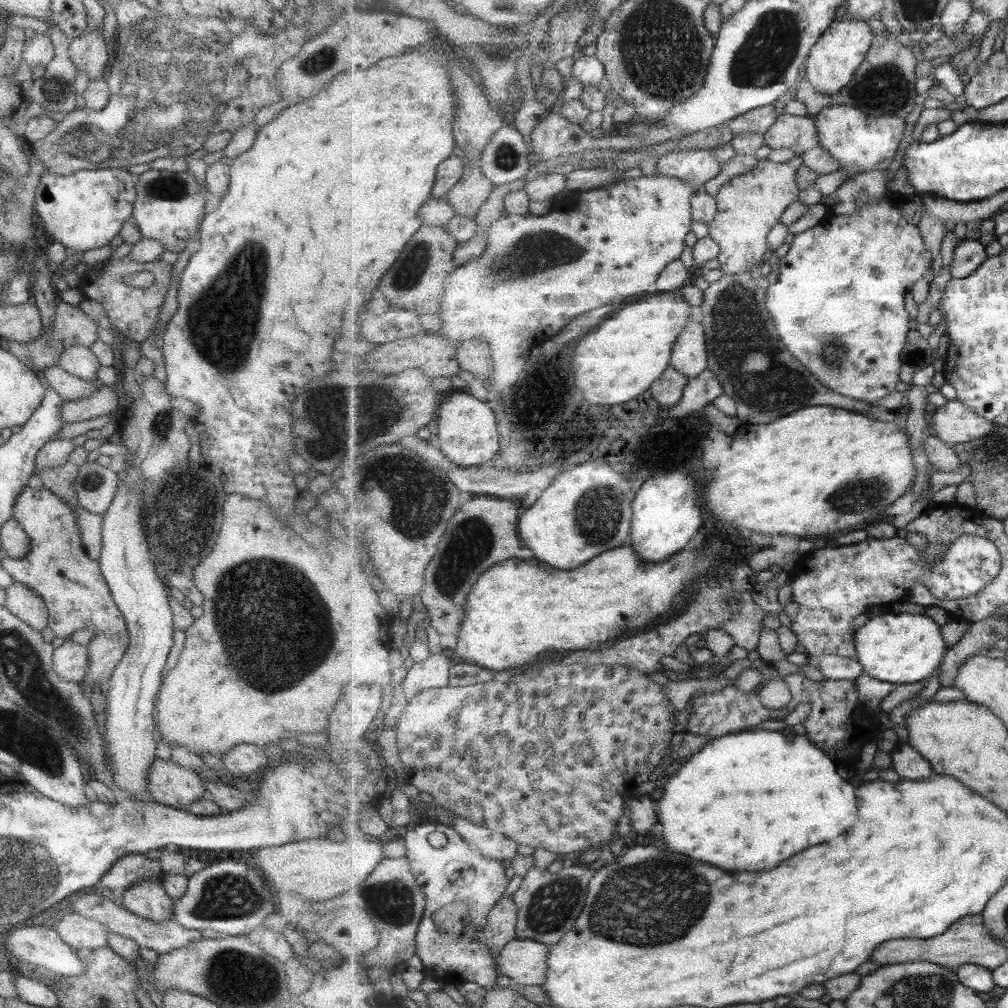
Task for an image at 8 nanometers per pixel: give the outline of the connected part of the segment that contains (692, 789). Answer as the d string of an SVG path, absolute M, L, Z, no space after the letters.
M762 730L762 731L744 731L730 734L724 737L714 738L711 744L706 746L699 754L693 755L686 760L686 763L676 774L665 784L665 794L659 803L659 822L666 828L663 830L666 836L668 848L676 852L684 852L696 860L704 860L708 864L726 868L726 870L774 870L778 868L784 860L796 856L802 850L808 850L818 844L826 844L832 840L838 840L840 836L848 834L850 828L856 826L858 822L858 788L852 786L850 780L840 776L838 772L839 762L836 762L822 748L818 747L809 736L796 735L793 740L788 740L784 732Z

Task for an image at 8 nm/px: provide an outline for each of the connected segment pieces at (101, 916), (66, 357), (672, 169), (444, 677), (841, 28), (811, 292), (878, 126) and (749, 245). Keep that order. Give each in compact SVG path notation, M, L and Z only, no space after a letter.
M103 890L92 894L84 894L67 907L86 918L100 921L102 926L108 929L108 932L116 932L116 934L121 934L122 936L126 936L126 938L132 938L140 947L150 948L150 950L155 950L160 955L182 948L182 946L190 944L192 940L200 940L200 938L207 936L207 933L201 930L184 928L184 926L180 925L173 918L162 922L146 920L146 918L130 912L124 906L115 904L108 892L104 892Z
M68 345L60 353L56 365L69 374L86 381L96 380L101 366L100 359L94 355L92 349L82 345Z
M688 148L664 155L659 160L657 174L690 181L700 192L704 184L722 173L722 165L715 149Z
M448 651L432 654L424 662L410 665L407 678L403 681L407 700L414 700L414 696L422 694L428 688L444 688L451 683L452 669L455 666Z
M847 14L843 20L836 20L824 33L819 45L812 49L807 66L807 78L818 92L825 95L838 96L855 80L856 73L867 60L870 49L873 48L877 34L868 21L860 20Z
M884 196L878 202L868 202L856 214L830 215L821 226L815 226L805 235L796 236L791 251L786 258L781 258L778 282L767 289L769 292L768 308L776 320L775 324L786 346L813 374L816 374L816 378L820 378L826 386L830 386L832 390L836 390L844 396L850 396L860 401L877 402L886 398L888 394L892 394L894 390L898 390L900 382L903 382L903 354L908 346L910 333L914 329L914 322L910 321L910 312L906 310L906 296L908 296L908 292L912 294L914 284L924 280L924 273L928 272L930 265L934 264L934 261L932 263L933 258L934 256L926 250L926 242L922 238L918 225L904 222L899 206L893 203L891 196Z
M837 102L828 106L816 116L818 133L822 139L822 146L832 151L836 158L842 161L847 181L856 179L860 173L866 173L880 168L881 160L892 160L898 156L902 148L902 140L906 136L906 119L900 116L872 116L856 106L846 106Z
M763 154L759 156L758 164L750 171L732 179L725 184L717 196L719 213L711 222L711 236L721 247L721 271L725 274L737 274L749 272L754 266L765 265L767 257L771 254L769 237L775 226L782 221L782 216L790 208L792 203L798 201L801 196L801 188L798 184L799 170L805 165L803 156L794 157L791 161L779 163Z

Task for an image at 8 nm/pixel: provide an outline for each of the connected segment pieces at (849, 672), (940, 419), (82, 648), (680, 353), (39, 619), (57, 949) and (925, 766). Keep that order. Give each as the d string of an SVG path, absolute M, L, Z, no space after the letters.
M839 654L811 656L811 663L823 672L826 679L837 681L857 680L866 672L864 664L856 657L843 657Z
M959 399L938 408L931 422L934 434L952 446L988 437L999 426Z
M65 640L53 652L54 671L64 680L81 683L88 672L88 645Z
M699 314L691 320L675 344L672 365L680 373L696 378L709 369L710 351L708 351L707 336L706 327Z
M13 583L6 589L4 606L20 620L42 632L48 626L48 609L42 597L22 583Z
M26 925L24 928L8 927L7 940L4 947L13 953L13 961L20 965L29 963L31 965L42 966L45 973L51 976L76 976L86 970L84 961L80 959L78 950L68 945L58 931L51 925Z
M902 742L893 752L894 769L905 779L922 781L935 776L935 766L910 743Z

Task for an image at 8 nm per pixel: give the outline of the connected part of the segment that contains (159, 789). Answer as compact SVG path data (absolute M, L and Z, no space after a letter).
M157 758L148 773L149 792L153 801L178 810L204 798L206 788L202 778L191 769L182 768L173 762Z

